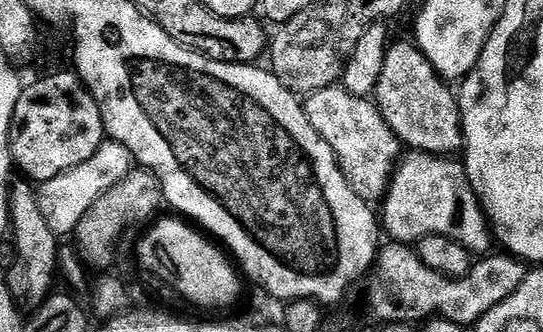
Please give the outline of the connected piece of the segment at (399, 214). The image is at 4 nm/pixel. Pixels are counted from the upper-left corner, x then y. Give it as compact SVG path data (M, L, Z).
M409 152L399 162L386 196L383 198L382 229L393 242L417 243L424 237L447 237L472 255L493 252L494 233L480 206L474 187L470 187L463 164L456 165L451 156L436 157L433 153Z

